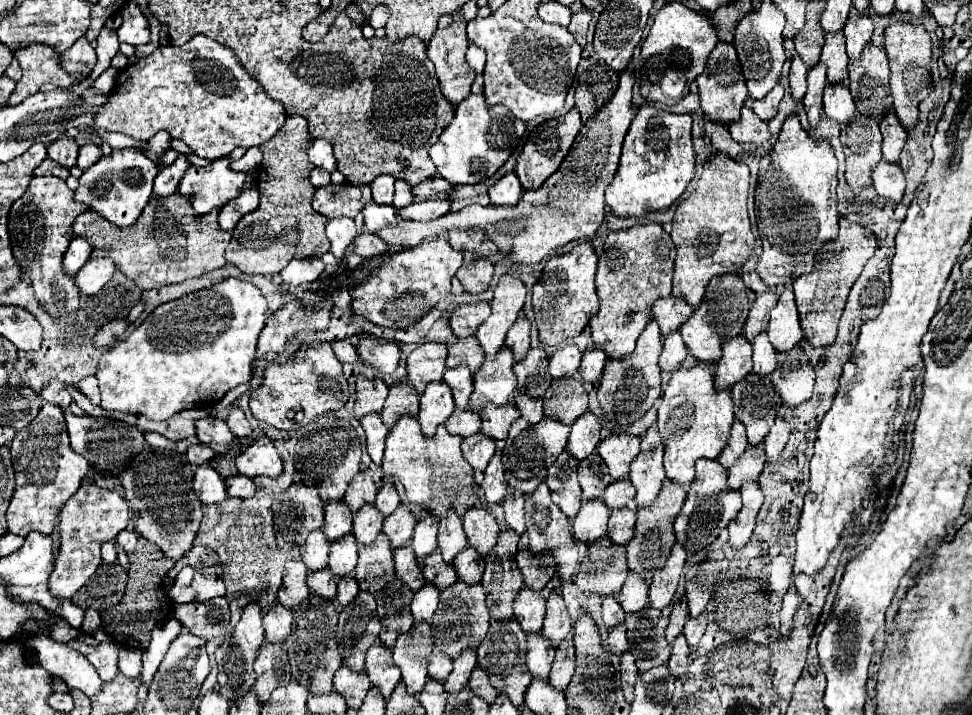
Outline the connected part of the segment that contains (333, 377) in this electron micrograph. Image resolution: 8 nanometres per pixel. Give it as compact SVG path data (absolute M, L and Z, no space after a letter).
M320 343L296 351L284 365L270 363L262 385L250 395L250 411L258 421L282 431L292 431L308 425L316 415L342 409L348 397L350 391L342 373L342 363L334 357L330 343Z

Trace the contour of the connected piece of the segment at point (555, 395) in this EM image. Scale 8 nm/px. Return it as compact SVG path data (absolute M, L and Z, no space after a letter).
M578 377L554 379L542 397L544 415L564 425L572 425L588 411L588 395Z

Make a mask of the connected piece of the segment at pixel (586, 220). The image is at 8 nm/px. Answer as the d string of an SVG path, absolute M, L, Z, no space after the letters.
M632 69L620 73L618 91L614 97L580 129L576 141L562 161L560 169L552 173L550 179L544 181L542 187L536 191L524 191L518 205L508 207L482 207L482 205L468 205L462 211L448 213L442 217L440 225L432 223L418 223L418 221L400 221L396 227L388 227L378 231L376 235L382 237L390 247L414 247L420 245L424 239L450 231L450 229L482 229L486 237L498 247L500 255L518 263L518 265L536 265L552 251L566 247L578 239L592 239L598 227L604 221L604 191L614 181L620 149L624 135L632 123L632 87L634 77Z

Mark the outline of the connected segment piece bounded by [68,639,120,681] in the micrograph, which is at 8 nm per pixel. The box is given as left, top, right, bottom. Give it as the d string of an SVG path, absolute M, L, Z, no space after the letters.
M104 639L100 641L96 647L88 647L80 641L68 641L68 645L72 649L76 649L78 653L82 653L84 657L88 657L88 661L96 667L98 675L102 677L102 681L112 681L118 675L118 645Z

